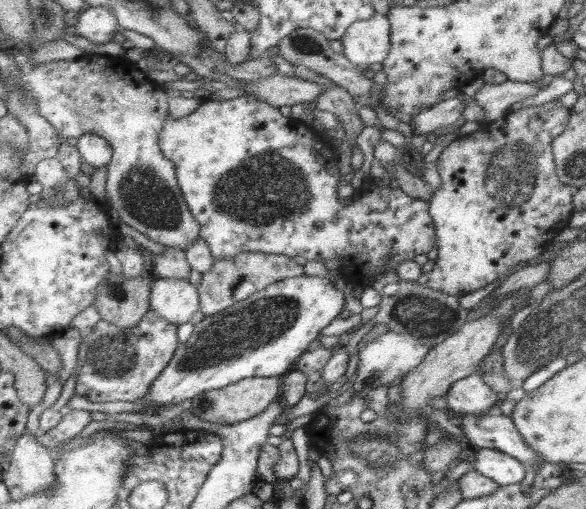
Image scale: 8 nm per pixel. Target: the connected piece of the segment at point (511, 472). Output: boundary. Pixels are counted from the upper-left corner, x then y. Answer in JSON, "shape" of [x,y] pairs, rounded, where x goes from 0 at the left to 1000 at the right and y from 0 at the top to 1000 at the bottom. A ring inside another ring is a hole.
{"shape":[[[809,882],[809,921],[853,955],[886,951],[896,935],[894,912],[845,882]]]}

